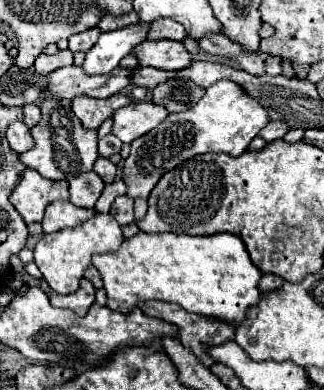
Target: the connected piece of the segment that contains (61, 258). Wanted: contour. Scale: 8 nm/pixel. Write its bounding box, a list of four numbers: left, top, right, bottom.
[35,213,123,293]

